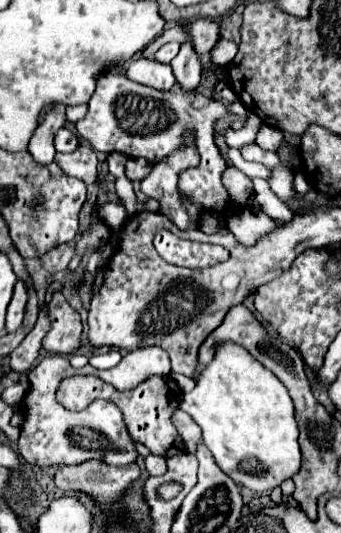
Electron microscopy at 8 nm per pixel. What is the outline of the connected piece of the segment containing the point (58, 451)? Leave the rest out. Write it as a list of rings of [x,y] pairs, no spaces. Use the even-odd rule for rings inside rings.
[[[63,355],[45,357],[37,367],[29,371],[29,393],[23,399],[23,423],[21,437],[17,443],[17,453],[25,463],[37,467],[49,465],[79,465],[91,459],[99,459],[107,465],[127,467],[139,457],[135,441],[131,439],[127,425],[123,423],[121,411],[103,399],[95,399],[83,411],[67,411],[57,403],[55,391],[59,383],[69,375],[79,375],[79,369],[69,365]]]

